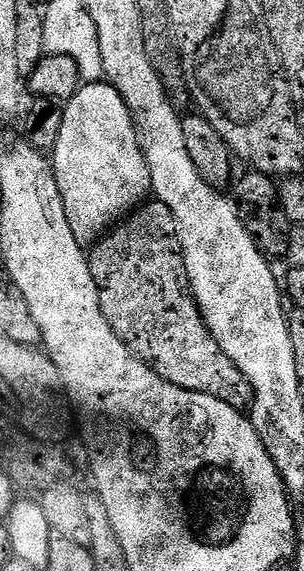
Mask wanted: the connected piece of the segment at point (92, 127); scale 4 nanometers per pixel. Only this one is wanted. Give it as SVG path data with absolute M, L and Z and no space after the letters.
M107 81L85 83L66 102L58 143L51 150L51 162L63 197L67 225L71 225L78 245L86 249L92 248L106 232L122 222L151 191L151 173L133 125L133 114L127 109L125 98Z

